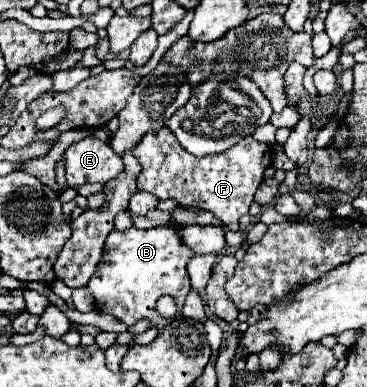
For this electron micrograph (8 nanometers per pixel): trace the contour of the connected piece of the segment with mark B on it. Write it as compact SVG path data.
M132 226L124 232L114 230L114 240L106 240L102 262L88 282L88 288L96 298L96 308L118 318L124 324L136 324L138 320L148 318L150 326L160 332L162 326L170 324L172 320L158 316L154 304L160 296L170 294L174 296L178 306L176 318L182 316L182 306L190 292L186 264L192 256L194 252L190 252L190 248L182 244L176 226L158 226L150 230L138 230Z

